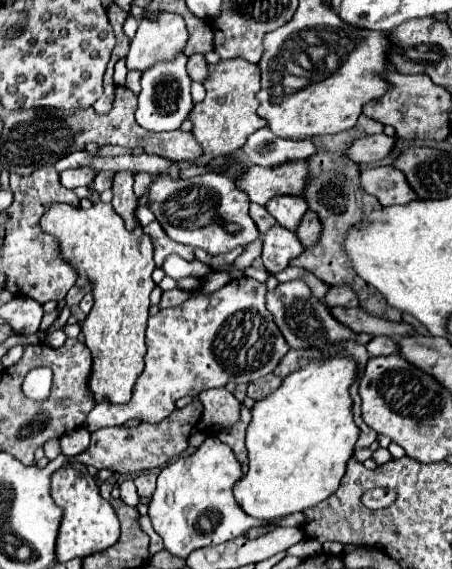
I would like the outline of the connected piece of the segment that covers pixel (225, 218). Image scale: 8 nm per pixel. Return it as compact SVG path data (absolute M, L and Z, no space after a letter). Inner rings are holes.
M205 173L205 175L197 175L197 177L189 177L189 179L177 179L177 181L173 181L169 177L159 177L151 183L149 197L151 197L149 209L155 213L157 221L161 223L161 227L165 229L165 233L173 241L179 241L179 243L191 245L191 247L199 247L199 249L207 251L209 255L227 253L227 251L231 251L239 245L249 245L259 237L257 225L249 217L249 197L247 197L247 193L241 191L235 185L235 181L227 175Z

